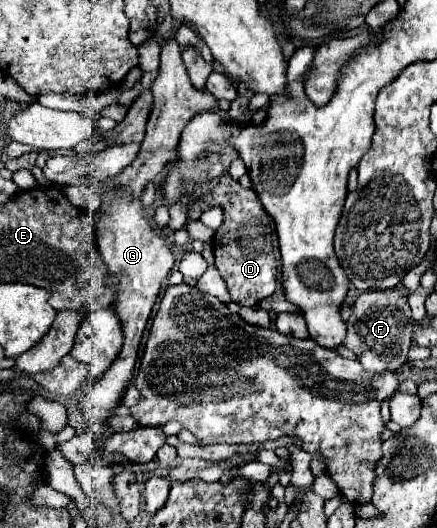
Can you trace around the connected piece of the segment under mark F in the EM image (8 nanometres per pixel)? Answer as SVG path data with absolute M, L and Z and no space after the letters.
M399 284L395 290L367 290L357 296L347 320L347 336L343 344L355 352L367 372L395 372L405 364L413 332L411 306L407 304L409 294L411 292Z

